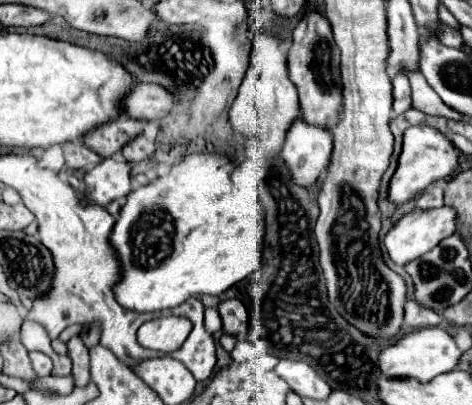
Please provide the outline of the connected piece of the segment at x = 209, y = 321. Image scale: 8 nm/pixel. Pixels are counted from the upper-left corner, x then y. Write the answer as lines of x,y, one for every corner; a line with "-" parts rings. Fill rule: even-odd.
215,308
205,310
205,328
207,328
209,334
221,330
221,316
219,316
219,312

